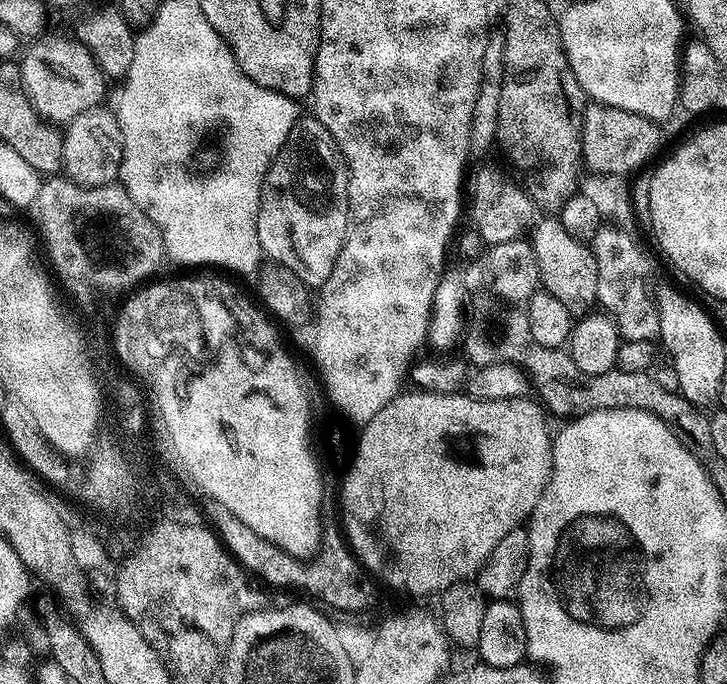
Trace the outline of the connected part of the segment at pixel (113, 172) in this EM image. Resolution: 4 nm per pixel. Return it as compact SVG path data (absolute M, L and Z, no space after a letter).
M99 104L67 123L63 140L63 171L84 187L113 183L118 177L122 158L122 134L115 111Z

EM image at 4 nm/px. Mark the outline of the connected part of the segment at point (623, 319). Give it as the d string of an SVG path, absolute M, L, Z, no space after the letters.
M602 226L598 231L594 233L590 241L590 247L592 253L596 255L596 261L598 262L598 294L596 295L596 304L599 305L607 315L612 317L613 322L616 324L617 331L620 332L621 341L629 340L630 342L649 343L655 341L660 335L660 315L656 312L656 301L650 295L650 288L648 292L648 284L644 281L644 256L640 253L640 248L627 236L626 233L622 232L618 226Z

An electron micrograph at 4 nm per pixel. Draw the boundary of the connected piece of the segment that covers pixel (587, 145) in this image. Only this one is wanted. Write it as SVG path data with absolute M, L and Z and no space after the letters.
M595 102L585 103L580 122L580 141L587 171L601 176L624 176L642 167L659 150L664 140L660 128L657 121L647 120L630 110L611 108Z

